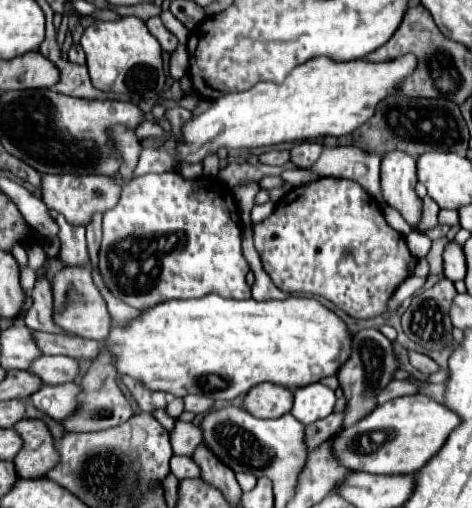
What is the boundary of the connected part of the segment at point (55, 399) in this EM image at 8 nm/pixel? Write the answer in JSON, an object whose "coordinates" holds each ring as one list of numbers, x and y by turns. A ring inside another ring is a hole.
{"coordinates":[[63,383,63,385,43,385,35,395,31,395,33,405,53,417,55,421,63,421,71,415,71,411,77,409,77,397,79,385,75,383]]}

